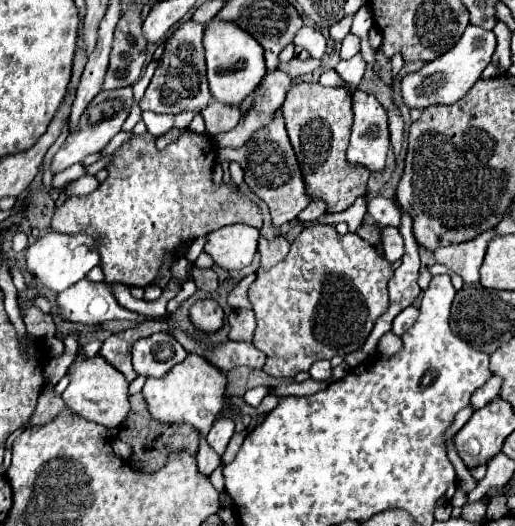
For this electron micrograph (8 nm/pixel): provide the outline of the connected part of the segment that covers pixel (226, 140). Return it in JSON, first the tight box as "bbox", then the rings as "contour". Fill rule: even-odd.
{"bbox":[215,67,291,149],"contour":[[[279,67],[267,73],[255,89],[255,101],[251,109],[241,117],[239,125],[229,133],[215,135],[217,147],[241,149],[261,127],[267,127],[275,119],[275,113],[281,109],[291,85],[291,75]]]}

